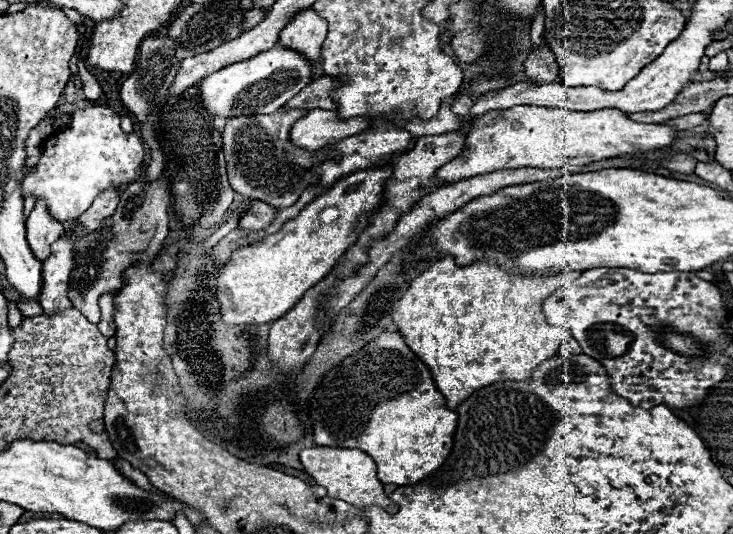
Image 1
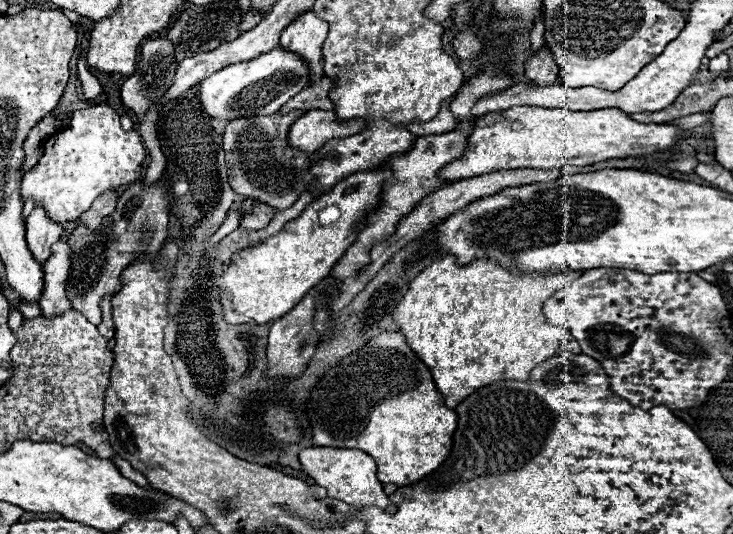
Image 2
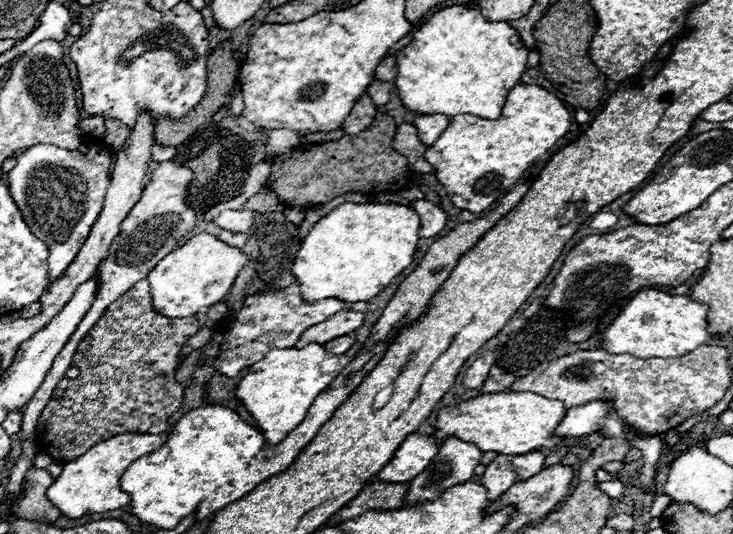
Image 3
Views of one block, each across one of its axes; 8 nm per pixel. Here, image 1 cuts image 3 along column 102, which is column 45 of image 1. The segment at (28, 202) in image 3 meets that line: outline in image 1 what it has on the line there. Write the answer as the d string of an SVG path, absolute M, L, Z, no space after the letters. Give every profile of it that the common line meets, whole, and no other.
M90 106L72 114L70 128L48 138L44 142L42 158L38 160L38 172L26 174L22 182L24 196L34 194L44 198L50 214L68 224L78 214L86 212L94 198L110 188L130 184L140 176L144 162L144 144L136 134L124 134L120 128L120 116L108 106Z

